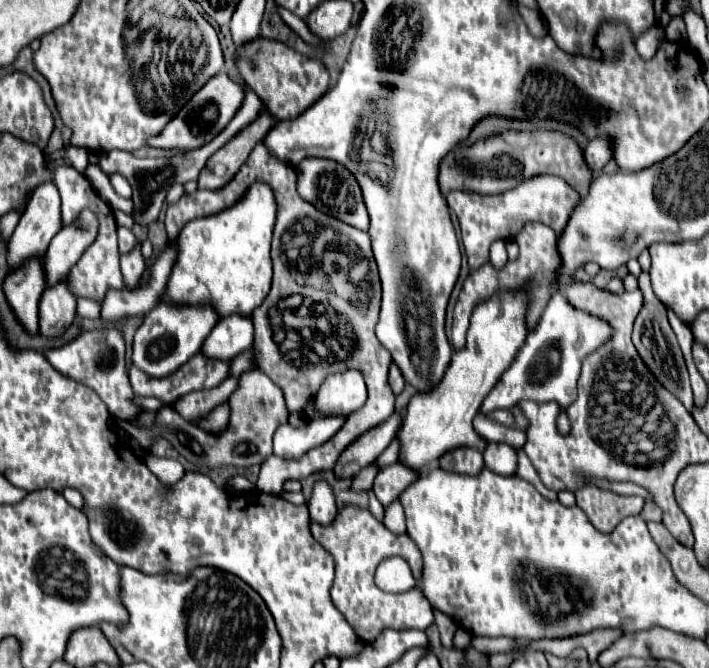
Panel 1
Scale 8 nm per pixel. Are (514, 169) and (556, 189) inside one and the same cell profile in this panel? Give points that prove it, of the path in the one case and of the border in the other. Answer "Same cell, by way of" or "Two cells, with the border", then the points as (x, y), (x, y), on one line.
Two cells, with the border (509, 189), (517, 187), (525, 179), (540, 174), (551, 174), (562, 177), (562, 180), (565, 180), (576, 190)

